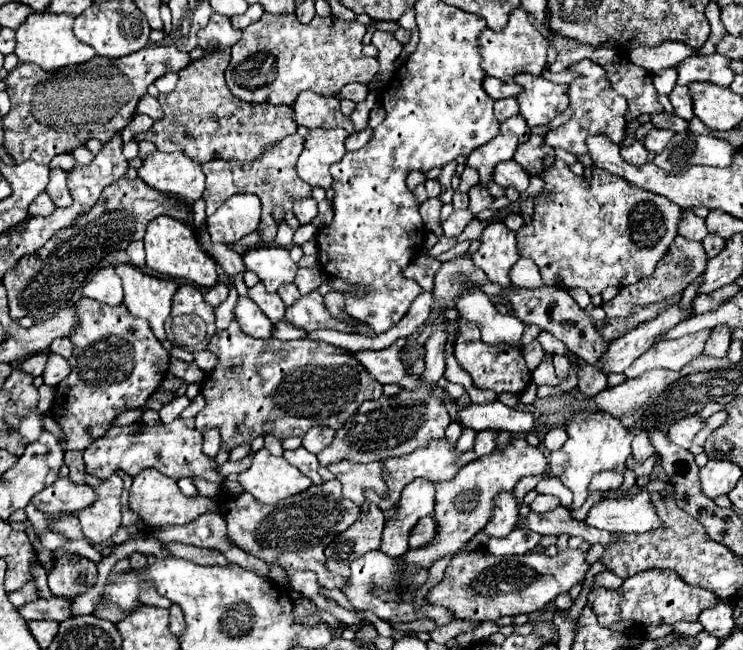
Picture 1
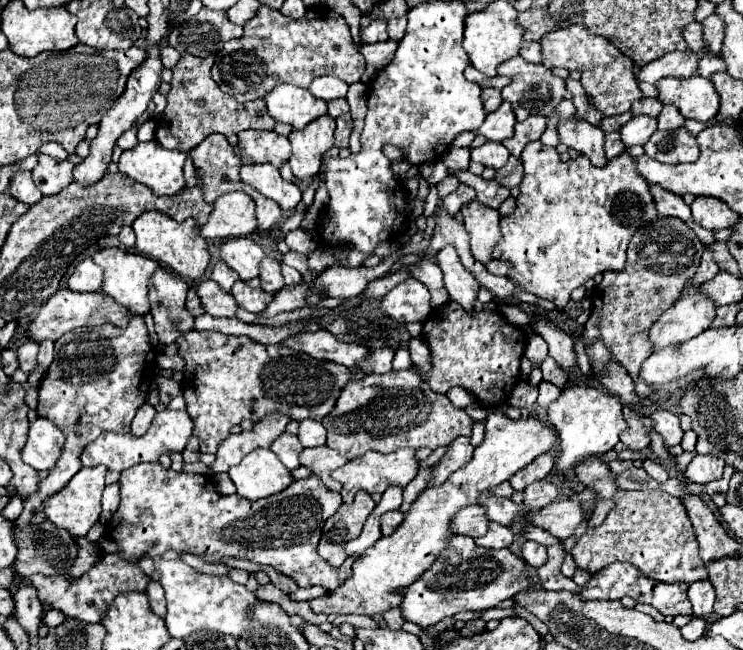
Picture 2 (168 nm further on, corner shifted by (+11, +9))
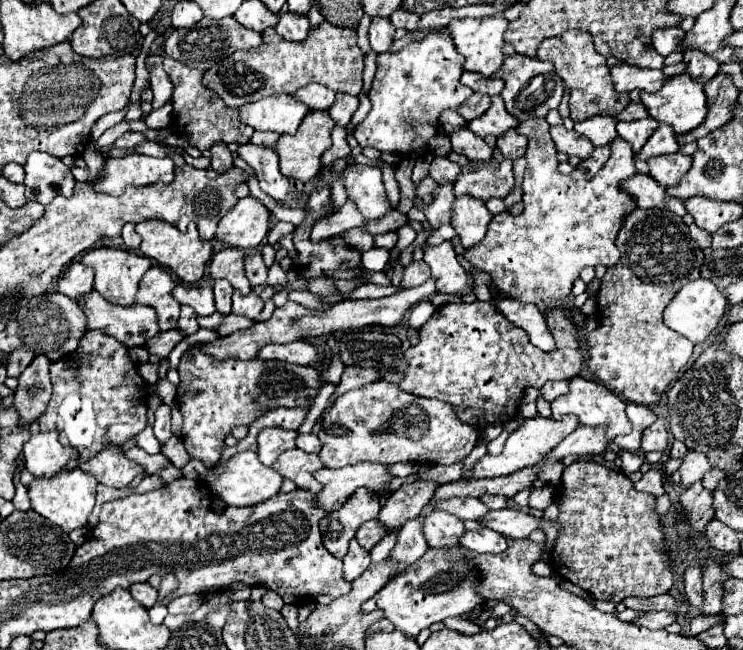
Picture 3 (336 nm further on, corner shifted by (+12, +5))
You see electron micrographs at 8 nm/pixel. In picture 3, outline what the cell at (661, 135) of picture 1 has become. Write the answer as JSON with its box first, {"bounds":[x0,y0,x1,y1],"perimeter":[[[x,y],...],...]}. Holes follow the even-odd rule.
{"bounds":[616,118,660,152],"perimeter":[[[642,118],[642,120],[632,120],[632,122],[618,122],[616,130],[618,130],[618,136],[630,142],[634,152],[638,152],[648,142],[648,138],[656,132],[658,126],[660,122],[656,122],[654,118]]]}

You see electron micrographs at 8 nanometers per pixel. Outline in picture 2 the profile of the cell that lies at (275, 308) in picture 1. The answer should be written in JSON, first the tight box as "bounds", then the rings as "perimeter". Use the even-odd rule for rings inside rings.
{"bounds":[231,280,273,312],"perimeter":[[[237,280],[233,284],[231,294],[239,302],[239,306],[245,308],[247,312],[263,312],[269,306],[269,302],[273,300],[273,296],[267,294],[265,290],[251,288],[251,286],[247,286],[247,282],[241,282],[241,280]]]}

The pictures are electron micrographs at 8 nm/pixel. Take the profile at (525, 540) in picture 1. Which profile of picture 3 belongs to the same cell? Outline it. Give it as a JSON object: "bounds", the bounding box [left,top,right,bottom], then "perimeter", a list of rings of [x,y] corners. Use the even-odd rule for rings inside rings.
{"bounds":[460,528,508,554],"perimeter":[[[480,528],[480,530],[466,530],[460,538],[460,544],[466,550],[472,552],[490,552],[490,554],[498,554],[504,552],[508,548],[508,542],[502,534],[488,530],[488,528]]]}

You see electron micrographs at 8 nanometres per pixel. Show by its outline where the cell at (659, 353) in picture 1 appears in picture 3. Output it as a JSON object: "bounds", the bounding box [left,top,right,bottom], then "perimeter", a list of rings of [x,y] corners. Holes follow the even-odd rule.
{"bounds":[664,278,726,344],"perimeter":[[[698,278],[692,284],[686,284],[672,298],[672,302],[666,306],[666,310],[664,310],[664,324],[670,330],[686,336],[690,342],[698,344],[698,342],[704,342],[708,336],[712,336],[712,332],[718,328],[718,322],[724,316],[724,312],[726,312],[726,298],[724,298],[724,294],[720,294],[710,280]]]}

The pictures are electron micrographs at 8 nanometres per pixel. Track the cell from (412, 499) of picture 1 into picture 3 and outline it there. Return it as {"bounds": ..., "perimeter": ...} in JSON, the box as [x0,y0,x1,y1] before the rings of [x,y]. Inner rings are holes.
{"bounds":[342,540,370,582],"perimeter":[[[352,540],[350,542],[350,550],[342,558],[342,562],[344,562],[344,570],[342,570],[344,572],[344,580],[352,582],[370,566],[370,554],[362,546],[358,546],[356,540]]]}

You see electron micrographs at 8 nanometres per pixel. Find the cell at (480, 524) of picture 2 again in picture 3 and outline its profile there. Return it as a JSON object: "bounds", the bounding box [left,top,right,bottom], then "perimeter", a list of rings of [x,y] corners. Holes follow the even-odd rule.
{"bounds":[424,512,464,548],"perimeter":[[[432,512],[424,518],[424,538],[430,548],[452,548],[458,544],[464,532],[464,524],[460,518],[448,512]]]}

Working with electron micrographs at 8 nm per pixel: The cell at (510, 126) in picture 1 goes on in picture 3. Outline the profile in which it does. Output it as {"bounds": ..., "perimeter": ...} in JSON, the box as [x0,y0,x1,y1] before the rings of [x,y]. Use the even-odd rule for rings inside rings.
{"bounds":[468,96,518,138],"perimeter":[[[494,96],[494,98],[492,98],[492,106],[490,106],[480,118],[472,120],[468,126],[472,128],[474,134],[478,134],[478,136],[484,138],[484,136],[488,136],[488,134],[500,136],[500,134],[504,134],[506,130],[516,128],[518,122],[516,122],[514,116],[510,116],[510,114],[506,112],[502,98],[500,98],[500,96]]]}

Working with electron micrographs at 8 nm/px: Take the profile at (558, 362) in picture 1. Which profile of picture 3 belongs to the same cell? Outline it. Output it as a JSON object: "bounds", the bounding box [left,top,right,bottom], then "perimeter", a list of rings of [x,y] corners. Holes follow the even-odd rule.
{"bounds":[540,380,568,402],"perimeter":[[[562,380],[562,382],[546,382],[546,384],[540,388],[542,398],[548,400],[548,402],[552,402],[554,398],[558,398],[558,396],[562,396],[562,394],[566,394],[566,392],[568,392],[568,382],[566,382],[566,380]]]}

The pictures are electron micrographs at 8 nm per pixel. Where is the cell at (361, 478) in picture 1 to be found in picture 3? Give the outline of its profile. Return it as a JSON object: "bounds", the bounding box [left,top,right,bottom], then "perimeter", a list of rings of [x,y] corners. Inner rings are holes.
{"bounds":[272,448,324,494],"perimeter":[[[298,448],[286,450],[272,464],[272,468],[278,470],[278,474],[282,478],[292,480],[296,484],[296,488],[300,488],[300,490],[308,490],[312,494],[320,490],[320,484],[312,478],[312,472],[324,468],[324,464],[320,462],[318,454],[306,454],[306,452],[298,450]]]}

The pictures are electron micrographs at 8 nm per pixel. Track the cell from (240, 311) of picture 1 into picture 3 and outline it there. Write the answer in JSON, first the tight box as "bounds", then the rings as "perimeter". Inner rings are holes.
{"bounds":[172,284,214,316],"perimeter":[[[178,284],[172,290],[172,296],[176,302],[192,306],[198,316],[210,316],[214,314],[214,294],[210,286],[186,286]]]}

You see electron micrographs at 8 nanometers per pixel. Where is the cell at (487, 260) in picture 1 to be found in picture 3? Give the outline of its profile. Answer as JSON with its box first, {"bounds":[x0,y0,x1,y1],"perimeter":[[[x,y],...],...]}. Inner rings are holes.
{"bounds":[450,196,492,248],"perimeter":[[[458,196],[452,204],[450,222],[460,236],[464,248],[470,248],[484,238],[490,220],[492,214],[482,200],[476,200],[472,196]]]}

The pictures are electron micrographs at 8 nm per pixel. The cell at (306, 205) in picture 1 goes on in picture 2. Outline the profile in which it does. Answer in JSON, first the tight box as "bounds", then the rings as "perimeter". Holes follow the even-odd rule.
{"bounds":[241,164,301,212],"perimeter":[[[253,164],[241,168],[241,180],[245,184],[251,184],[257,192],[263,196],[275,200],[283,212],[295,210],[295,206],[301,202],[301,190],[299,186],[285,182],[279,174],[279,170],[273,164]]]}

